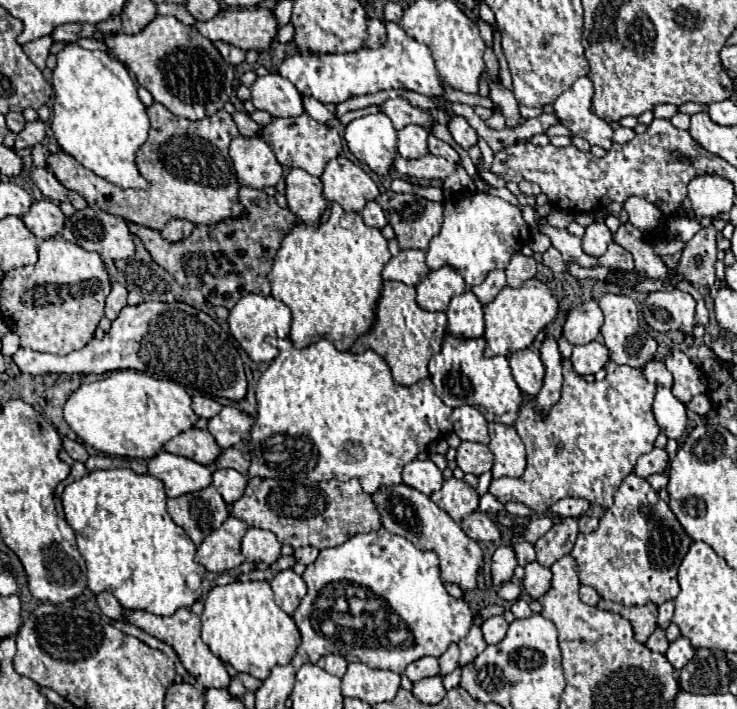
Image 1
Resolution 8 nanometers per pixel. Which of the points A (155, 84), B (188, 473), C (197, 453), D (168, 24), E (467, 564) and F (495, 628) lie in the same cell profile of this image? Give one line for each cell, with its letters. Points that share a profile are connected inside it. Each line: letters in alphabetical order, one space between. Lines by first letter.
A D
B
C
E
F

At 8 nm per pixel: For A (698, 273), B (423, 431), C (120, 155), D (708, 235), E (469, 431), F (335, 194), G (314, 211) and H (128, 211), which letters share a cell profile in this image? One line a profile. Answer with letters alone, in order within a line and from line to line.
A D
B
C
E
F
G
H

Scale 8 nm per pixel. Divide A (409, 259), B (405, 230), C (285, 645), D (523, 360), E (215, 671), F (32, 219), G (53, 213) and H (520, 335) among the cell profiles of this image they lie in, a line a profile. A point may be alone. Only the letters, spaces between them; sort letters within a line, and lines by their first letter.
A
B
C
D
E
F G
H

